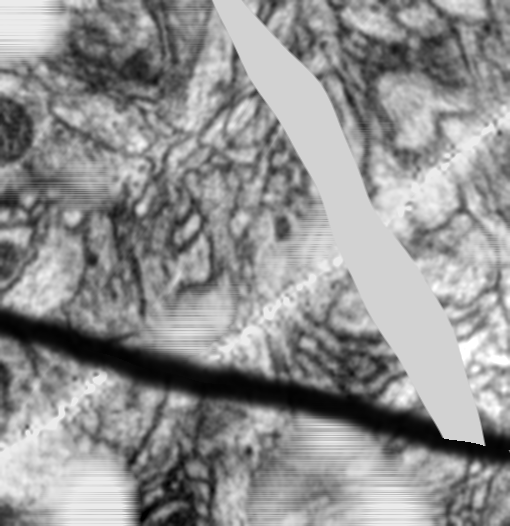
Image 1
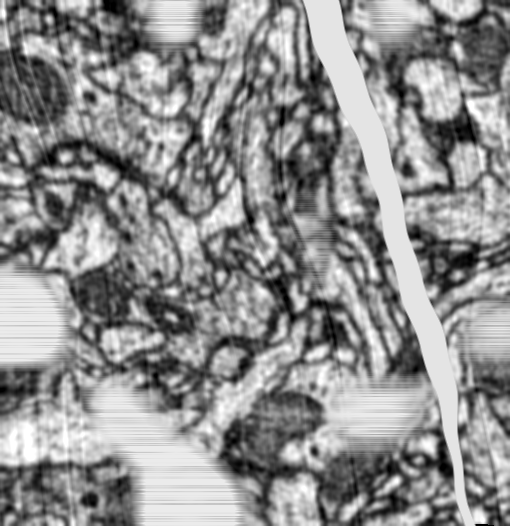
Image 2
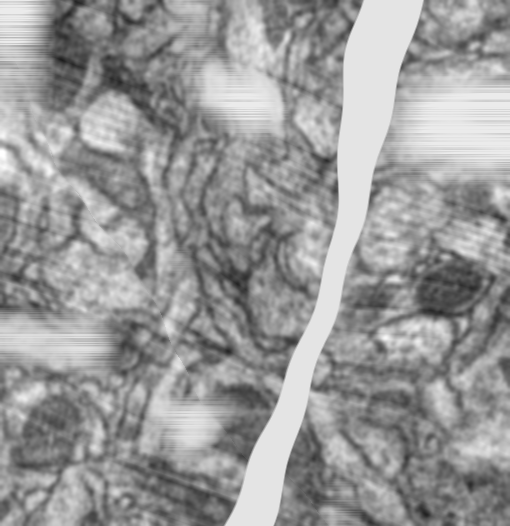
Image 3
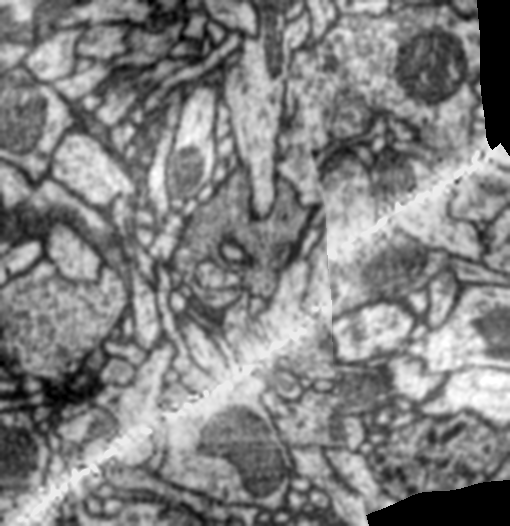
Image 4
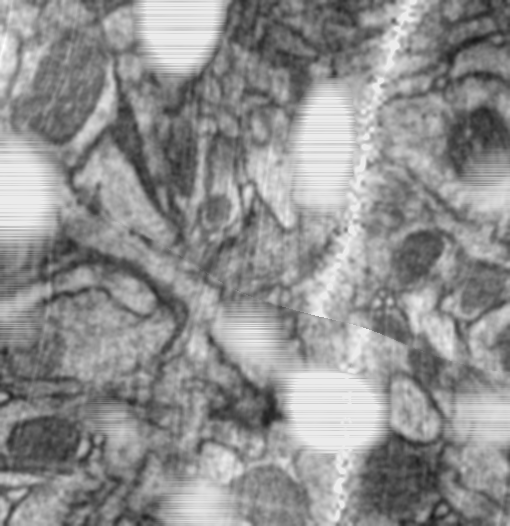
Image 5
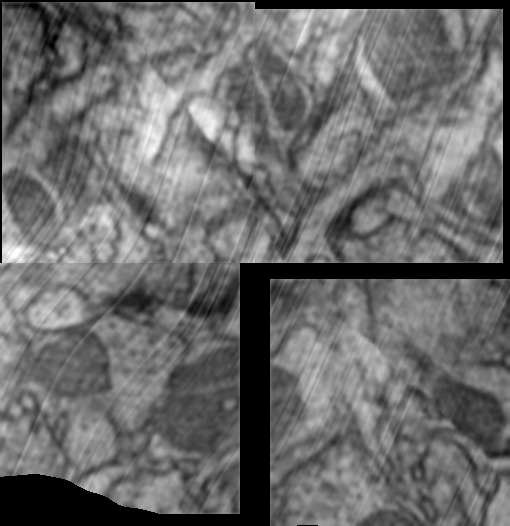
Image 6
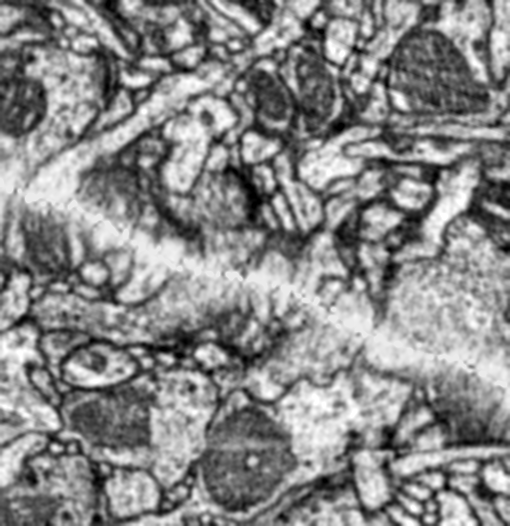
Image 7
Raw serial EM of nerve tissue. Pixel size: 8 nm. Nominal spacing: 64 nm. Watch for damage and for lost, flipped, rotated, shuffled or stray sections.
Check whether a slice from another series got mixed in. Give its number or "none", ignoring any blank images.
none

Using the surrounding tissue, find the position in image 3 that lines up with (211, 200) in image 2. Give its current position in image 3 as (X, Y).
(272, 177)

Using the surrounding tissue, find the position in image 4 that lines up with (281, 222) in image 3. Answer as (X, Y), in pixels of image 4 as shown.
(251, 284)

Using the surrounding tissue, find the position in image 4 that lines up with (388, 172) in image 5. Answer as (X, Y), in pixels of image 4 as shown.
(355, 99)

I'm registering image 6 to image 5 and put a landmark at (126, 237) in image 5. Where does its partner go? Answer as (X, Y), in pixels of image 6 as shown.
(376, 156)

